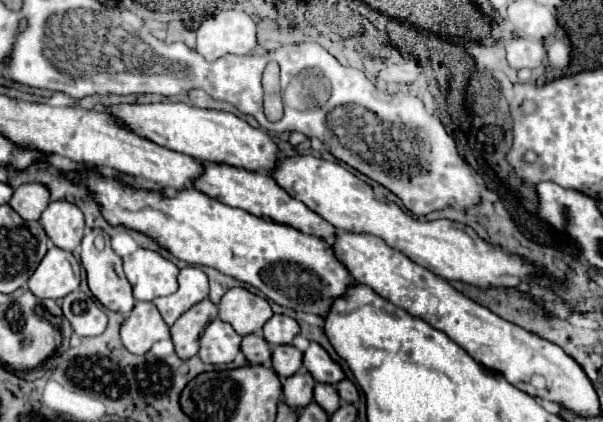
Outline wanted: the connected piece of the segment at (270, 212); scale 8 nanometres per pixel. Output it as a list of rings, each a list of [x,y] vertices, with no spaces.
[[[204,163],[206,171],[202,173],[202,177],[194,183],[194,189],[210,195],[212,199],[218,199],[220,203],[226,203],[230,207],[238,207],[244,209],[256,217],[262,219],[270,219],[274,223],[284,223],[290,225],[294,229],[300,229],[308,235],[316,235],[322,239],[332,239],[336,237],[338,229],[334,225],[330,225],[328,221],[324,221],[318,213],[314,213],[312,209],[308,209],[302,201],[296,201],[292,195],[288,195],[282,187],[278,187],[278,183],[274,181],[272,175],[266,173],[254,173],[254,171],[246,171],[246,169],[236,169],[230,165],[218,165],[218,163]]]

